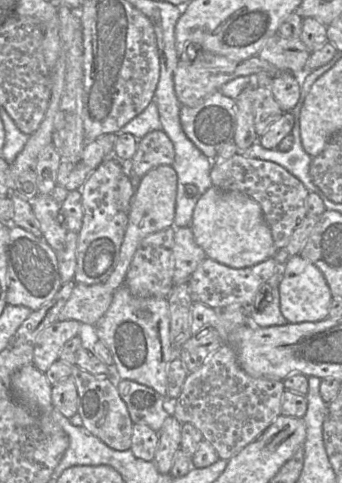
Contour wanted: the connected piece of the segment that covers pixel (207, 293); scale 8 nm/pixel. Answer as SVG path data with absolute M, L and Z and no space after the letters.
M206 257L188 280L189 293L193 302L213 309L223 309L232 304L251 308L259 288L268 281L279 280L281 267L274 257L241 269L230 268Z

